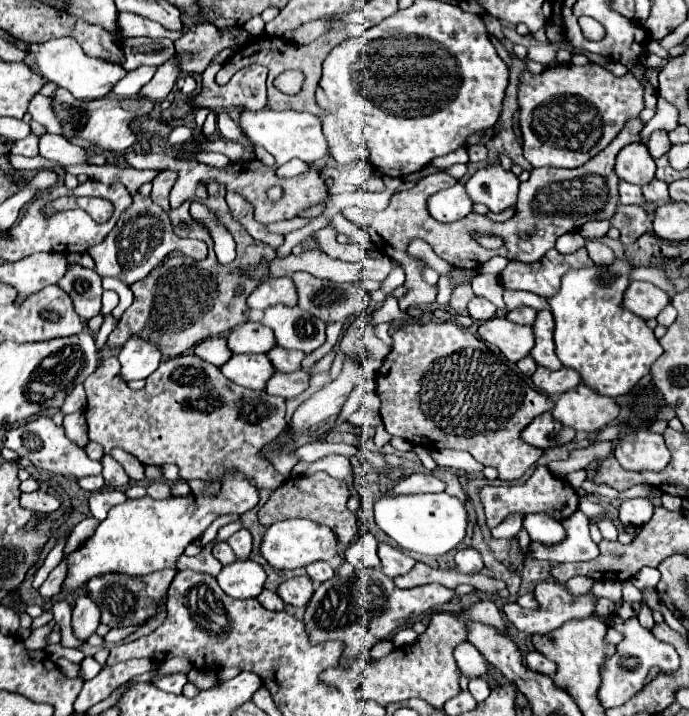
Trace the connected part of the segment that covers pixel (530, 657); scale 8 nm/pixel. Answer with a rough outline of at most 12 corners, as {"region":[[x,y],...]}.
{"region":[[528,652],[526,666],[534,672],[552,676],[552,664],[540,652]]}

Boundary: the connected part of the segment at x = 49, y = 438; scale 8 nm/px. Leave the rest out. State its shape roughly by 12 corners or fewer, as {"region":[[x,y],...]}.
{"region":[[48,416],[4,434],[2,444],[64,478],[100,474]]}

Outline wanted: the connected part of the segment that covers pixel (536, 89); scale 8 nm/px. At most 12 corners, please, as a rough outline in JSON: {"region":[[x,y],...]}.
{"region":[[598,64],[524,72],[524,158],[578,168],[642,108]]}

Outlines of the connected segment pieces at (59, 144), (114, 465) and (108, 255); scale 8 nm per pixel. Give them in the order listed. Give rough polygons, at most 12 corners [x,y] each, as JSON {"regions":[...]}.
{"regions":[[[42,134],[40,156],[60,164],[88,164],[90,150],[62,136]],[[112,456],[102,462],[102,476],[106,486],[118,488],[130,482]],[[134,198],[106,240],[88,250],[102,278],[132,286],[170,252],[206,258],[176,236],[168,214]]]}

